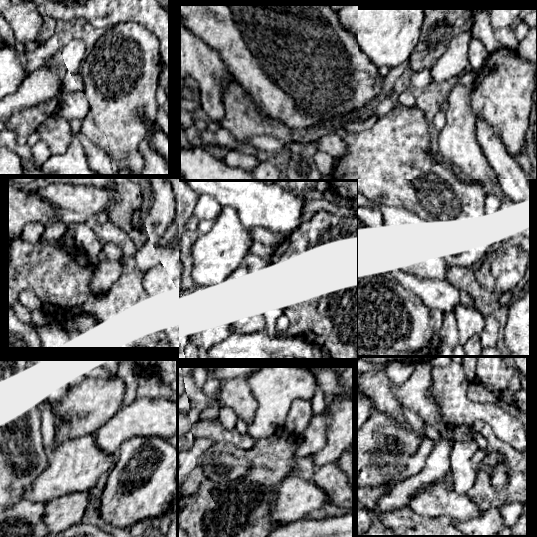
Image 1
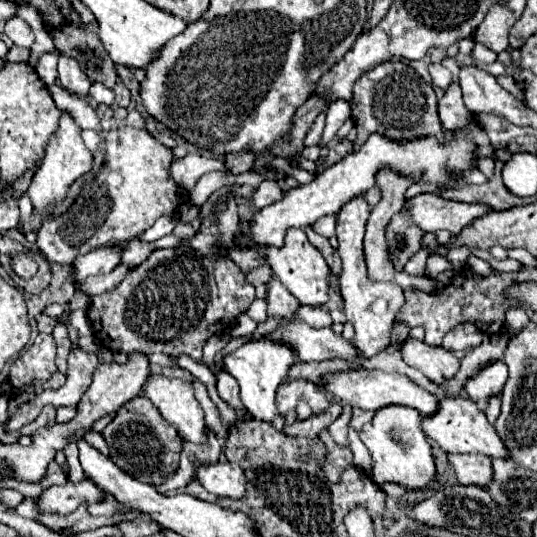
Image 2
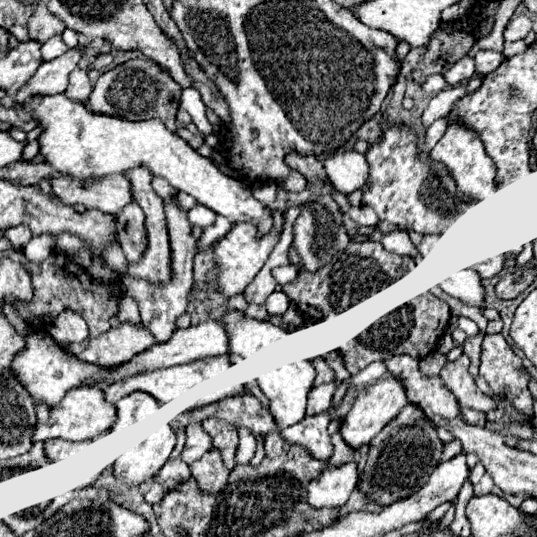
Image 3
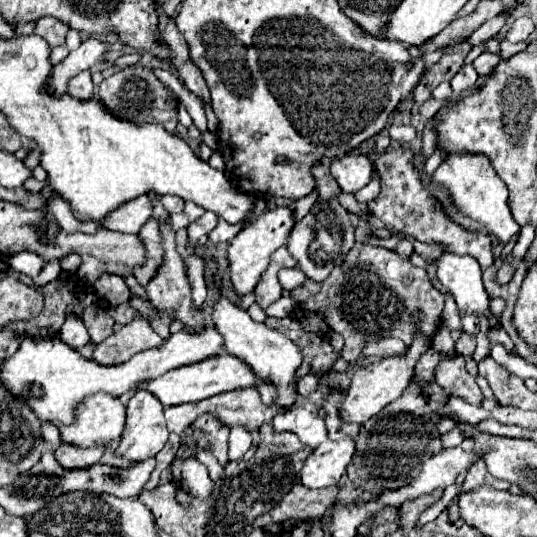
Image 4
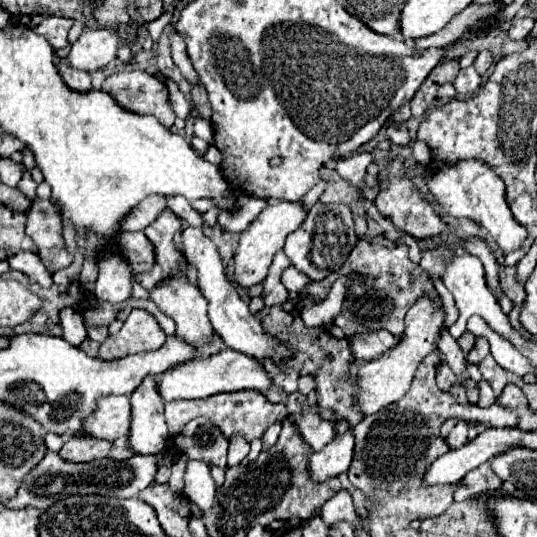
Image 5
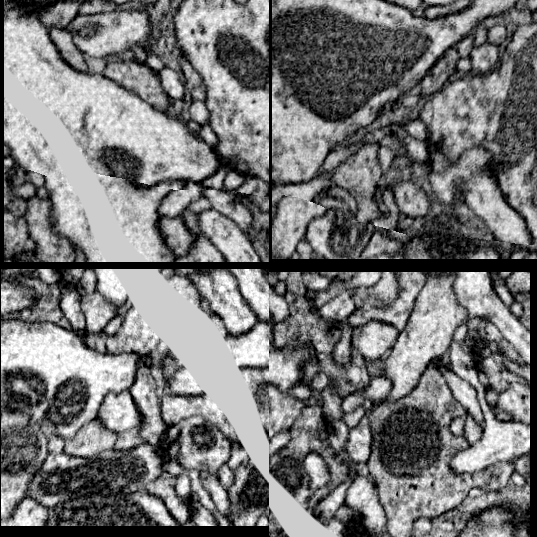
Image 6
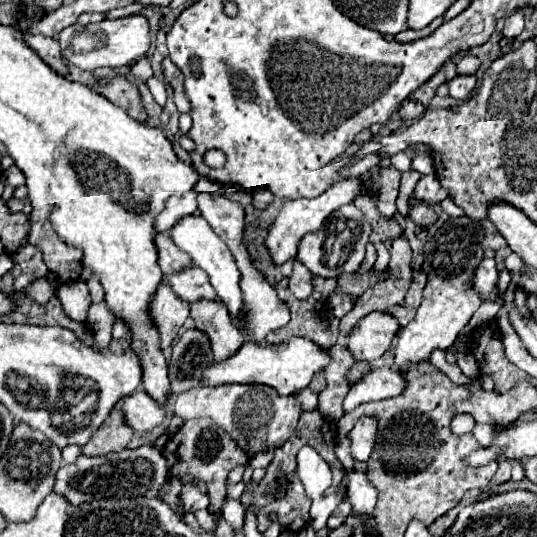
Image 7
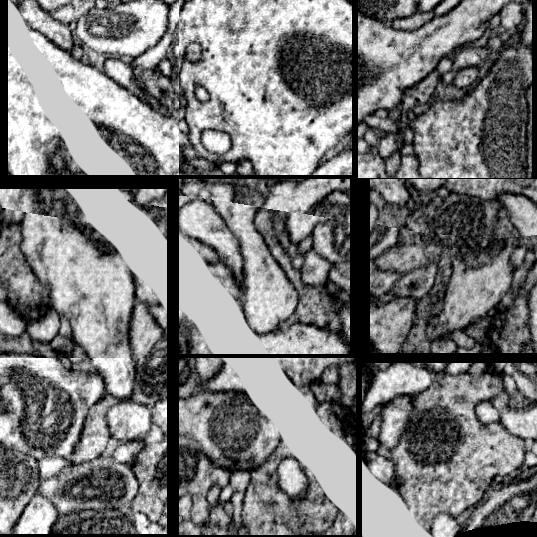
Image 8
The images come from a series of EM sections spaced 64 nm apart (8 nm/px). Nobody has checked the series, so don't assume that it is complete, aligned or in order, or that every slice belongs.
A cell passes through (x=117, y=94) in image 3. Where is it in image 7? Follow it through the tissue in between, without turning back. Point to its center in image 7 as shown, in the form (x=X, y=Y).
(x=123, y=92)

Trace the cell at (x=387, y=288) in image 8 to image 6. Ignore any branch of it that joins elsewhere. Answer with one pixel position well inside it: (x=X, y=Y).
(x=314, y=282)

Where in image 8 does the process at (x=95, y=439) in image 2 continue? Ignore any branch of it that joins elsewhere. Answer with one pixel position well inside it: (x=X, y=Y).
(x=527, y=424)

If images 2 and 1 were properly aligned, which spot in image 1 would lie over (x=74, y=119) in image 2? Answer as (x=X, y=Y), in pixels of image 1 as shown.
(x=452, y=103)

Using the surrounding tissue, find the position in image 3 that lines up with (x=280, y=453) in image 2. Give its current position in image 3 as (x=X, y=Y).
(x=263, y=465)

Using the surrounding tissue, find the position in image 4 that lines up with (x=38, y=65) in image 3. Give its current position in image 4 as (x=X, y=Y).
(x=42, y=72)

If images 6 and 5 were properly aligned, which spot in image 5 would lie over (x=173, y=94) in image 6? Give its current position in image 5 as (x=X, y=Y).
(x=174, y=105)

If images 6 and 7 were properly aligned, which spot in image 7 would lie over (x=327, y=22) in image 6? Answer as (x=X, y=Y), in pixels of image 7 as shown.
(x=307, y=46)

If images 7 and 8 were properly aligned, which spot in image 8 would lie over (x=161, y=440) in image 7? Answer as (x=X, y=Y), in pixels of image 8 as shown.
(x=134, y=451)

